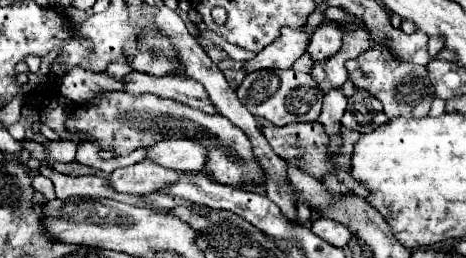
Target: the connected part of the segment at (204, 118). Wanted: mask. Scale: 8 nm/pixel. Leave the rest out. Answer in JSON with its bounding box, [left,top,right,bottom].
[66,90,264,186]

